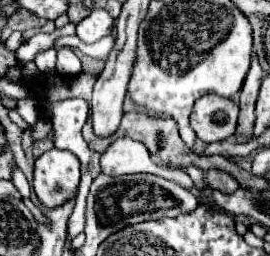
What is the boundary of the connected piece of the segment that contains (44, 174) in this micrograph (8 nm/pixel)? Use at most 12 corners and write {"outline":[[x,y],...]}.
{"outline":[[53,147],[35,161],[33,191],[45,207],[75,195],[79,159]]}

